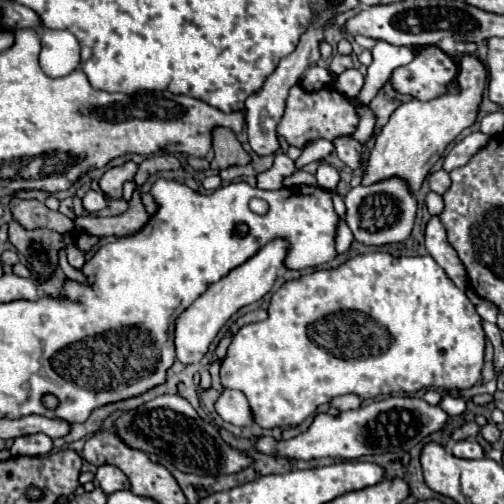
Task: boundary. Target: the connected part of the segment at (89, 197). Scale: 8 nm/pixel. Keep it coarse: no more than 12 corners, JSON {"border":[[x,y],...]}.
{"border":[[88,190],[82,198],[88,212],[102,210],[106,198],[100,192]]}

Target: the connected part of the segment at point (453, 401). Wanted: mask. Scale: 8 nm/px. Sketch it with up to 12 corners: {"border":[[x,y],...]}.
{"border":[[446,396],[440,408],[450,416],[466,410],[466,400]]}

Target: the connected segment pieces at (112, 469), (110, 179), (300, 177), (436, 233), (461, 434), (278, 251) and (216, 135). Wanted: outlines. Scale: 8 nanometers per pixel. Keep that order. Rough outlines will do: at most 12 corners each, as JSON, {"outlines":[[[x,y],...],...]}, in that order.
{"outlines":[[[110,464],[96,472],[98,486],[108,496],[130,488],[126,474]],[[126,162],[110,168],[100,188],[114,198],[122,196],[122,184],[132,180],[136,164]],[[298,170],[284,182],[284,186],[316,186],[316,178]],[[438,216],[426,224],[424,246],[460,288],[468,288],[464,266],[446,240]],[[476,422],[460,426],[454,430],[452,440],[474,438],[480,432]],[[270,240],[176,320],[196,364],[228,318],[270,292],[288,242]],[[230,128],[212,130],[212,170],[250,164]]]}

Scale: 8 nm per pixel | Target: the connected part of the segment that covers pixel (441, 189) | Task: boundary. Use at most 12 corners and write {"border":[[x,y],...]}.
{"border":[[444,170],[428,176],[428,186],[444,194],[450,186],[450,176]]}

